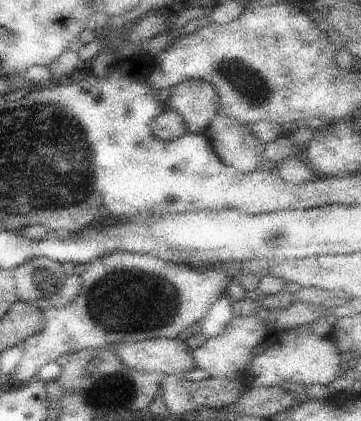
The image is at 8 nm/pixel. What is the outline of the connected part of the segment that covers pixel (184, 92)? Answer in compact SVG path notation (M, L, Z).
M187 79L170 90L168 107L181 115L191 132L203 134L220 106L215 85L205 79Z

